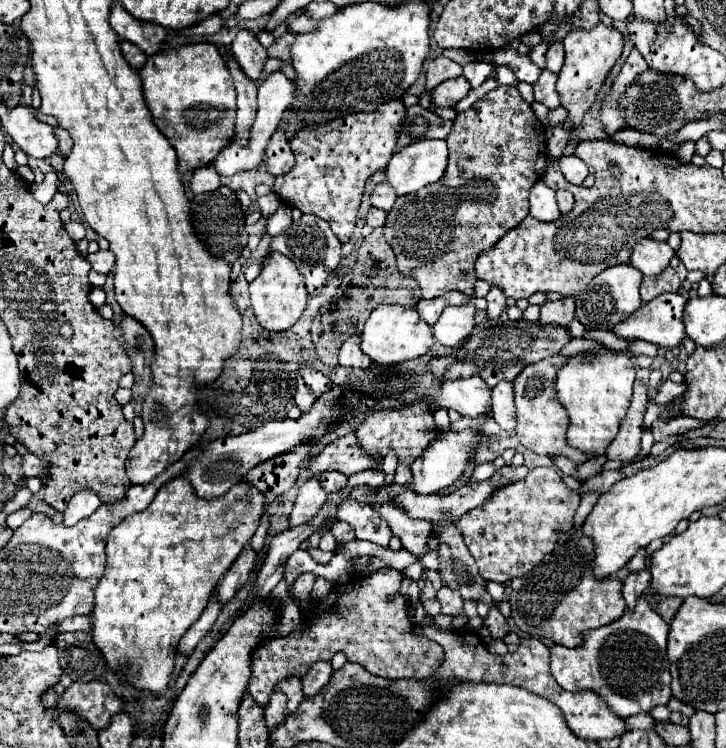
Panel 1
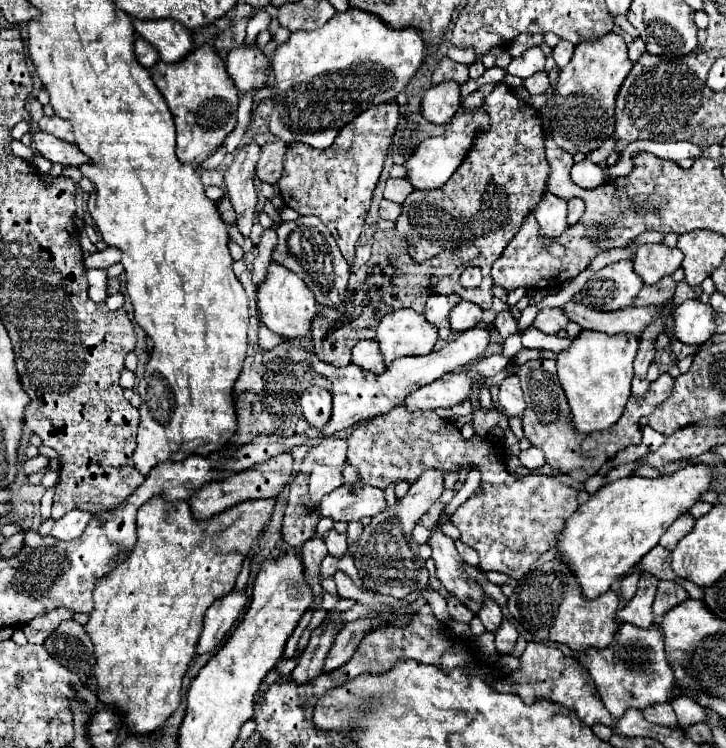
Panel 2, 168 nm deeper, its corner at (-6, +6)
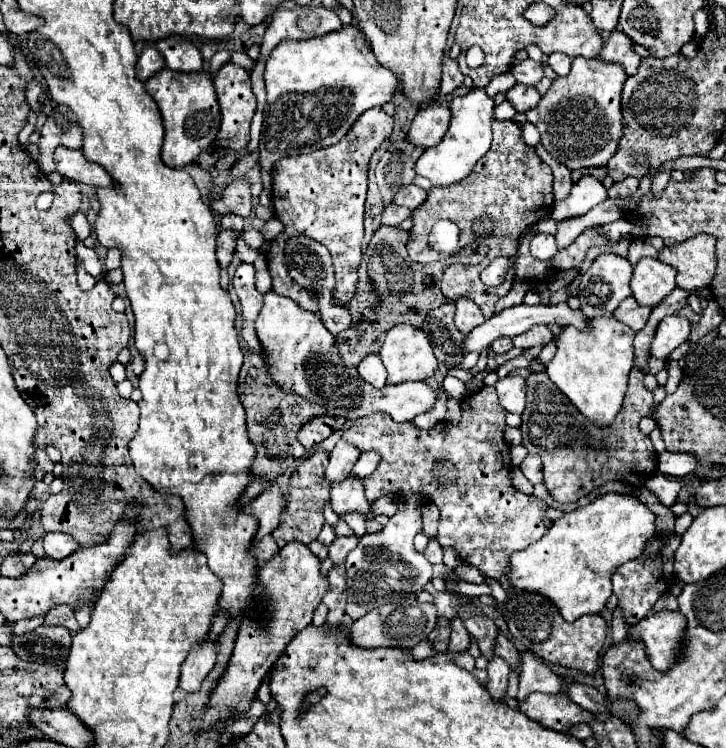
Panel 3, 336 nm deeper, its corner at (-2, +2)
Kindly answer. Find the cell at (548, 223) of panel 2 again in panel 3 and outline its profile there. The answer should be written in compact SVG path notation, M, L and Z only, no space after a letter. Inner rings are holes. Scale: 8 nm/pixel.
M542 232L534 234L534 238L530 242L530 252L532 252L532 256L542 258L542 260L552 258L558 252L556 238L552 234L542 234Z

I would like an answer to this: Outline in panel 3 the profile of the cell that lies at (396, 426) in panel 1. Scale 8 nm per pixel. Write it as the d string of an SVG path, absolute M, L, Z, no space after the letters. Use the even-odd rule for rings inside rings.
M484 386L480 392L468 396L462 402L462 418L456 426L448 422L440 422L430 430L418 428L414 422L394 422L388 414L376 412L364 418L354 420L354 424L342 434L346 442L356 446L360 452L376 450L382 458L378 468L366 476L364 490L370 502L376 502L382 494L396 494L396 496L410 496L420 494L424 502L432 502L440 508L440 526L438 526L438 540L442 546L452 546L458 556L466 562L476 566L486 578L500 580L502 576L510 574L510 556L518 550L524 550L532 542L540 540L550 526L554 524L546 516L546 502L534 494L524 494L510 482L510 446L502 440L504 432L504 414L506 410L498 404L496 390L492 386Z

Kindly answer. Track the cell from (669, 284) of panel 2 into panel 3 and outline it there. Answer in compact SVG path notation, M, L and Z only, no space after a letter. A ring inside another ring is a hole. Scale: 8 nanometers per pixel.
M630 296L624 302L620 302L618 310L614 312L614 318L624 322L624 324L628 324L632 330L640 330L640 328L644 328L650 312L652 312L650 306L640 306L636 302L636 298Z

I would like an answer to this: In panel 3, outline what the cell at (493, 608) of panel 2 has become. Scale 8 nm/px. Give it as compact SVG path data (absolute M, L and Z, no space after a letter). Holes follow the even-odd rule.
M498 632L498 636L496 636L494 654L500 656L500 658L504 658L504 660L510 664L510 668L512 668L512 666L518 666L518 662L520 662L518 650L516 650L514 644L504 636L504 632Z

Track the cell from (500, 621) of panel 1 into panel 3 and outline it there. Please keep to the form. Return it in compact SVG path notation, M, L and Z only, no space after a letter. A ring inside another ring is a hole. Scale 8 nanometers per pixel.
M494 654L486 670L488 670L488 684L484 688L488 688L490 696L496 696L496 700L502 700L506 694L506 684L508 684L508 674L510 674L508 662Z

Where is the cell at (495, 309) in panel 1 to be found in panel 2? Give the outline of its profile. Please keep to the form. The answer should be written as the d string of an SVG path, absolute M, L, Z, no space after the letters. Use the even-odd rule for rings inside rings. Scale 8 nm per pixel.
M506 310L506 312L500 312L500 314L496 316L494 324L496 324L496 330L500 332L502 338L508 338L508 336L512 336L512 334L518 332L518 322L510 316L508 310Z

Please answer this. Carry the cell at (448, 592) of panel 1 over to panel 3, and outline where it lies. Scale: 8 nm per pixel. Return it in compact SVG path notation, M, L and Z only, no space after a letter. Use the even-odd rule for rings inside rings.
M452 618L450 620L450 628L452 628L452 634L450 634L450 646L448 646L448 650L450 652L462 652L462 650L466 650L468 644L470 644L470 634L464 628L464 624L460 622L460 618Z

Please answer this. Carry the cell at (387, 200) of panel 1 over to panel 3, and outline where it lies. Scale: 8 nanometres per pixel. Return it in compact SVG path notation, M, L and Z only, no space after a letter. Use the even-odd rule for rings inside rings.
M408 184L408 186L402 186L402 188L396 192L396 196L392 198L392 204L414 210L416 206L420 206L420 204L424 202L424 198L426 198L426 192L424 192L422 188L418 188L418 186L414 186L414 184Z

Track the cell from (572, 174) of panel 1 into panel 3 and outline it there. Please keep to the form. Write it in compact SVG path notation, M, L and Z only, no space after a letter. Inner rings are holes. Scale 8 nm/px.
M582 176L578 182L574 182L570 196L566 202L556 202L552 208L552 216L558 222L560 218L572 218L580 216L586 210L594 208L596 204L602 204L608 200L608 190L606 186L596 180L594 176Z

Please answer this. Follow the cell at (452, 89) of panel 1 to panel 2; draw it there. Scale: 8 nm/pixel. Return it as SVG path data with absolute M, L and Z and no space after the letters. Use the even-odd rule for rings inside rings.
M442 82L424 92L420 112L432 124L448 124L460 108L460 86L456 82Z

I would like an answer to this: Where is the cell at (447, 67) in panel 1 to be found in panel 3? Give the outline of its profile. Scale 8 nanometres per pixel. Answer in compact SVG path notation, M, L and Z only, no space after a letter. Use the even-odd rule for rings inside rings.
M446 58L444 64L442 64L442 82L440 82L440 94L446 96L450 94L452 90L456 90L464 80L464 74L460 72L456 60L450 60Z

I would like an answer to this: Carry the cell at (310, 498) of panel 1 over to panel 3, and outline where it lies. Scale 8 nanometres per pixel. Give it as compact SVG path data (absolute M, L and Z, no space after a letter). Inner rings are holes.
M340 440L336 444L336 448L330 452L330 464L328 464L326 474L324 474L326 482L338 484L338 482L346 480L352 466L354 466L354 462L358 460L358 456L360 456L360 452L356 448L348 446L348 442Z

